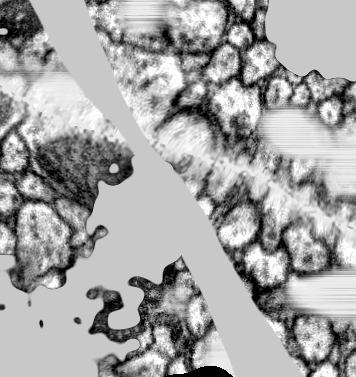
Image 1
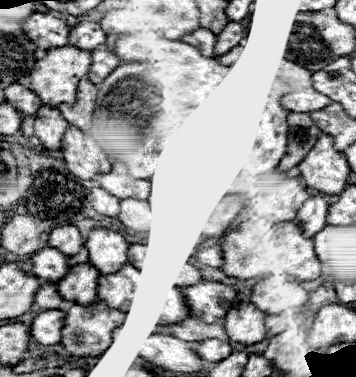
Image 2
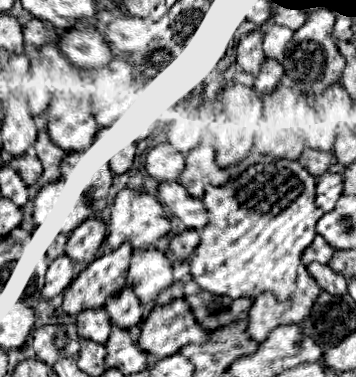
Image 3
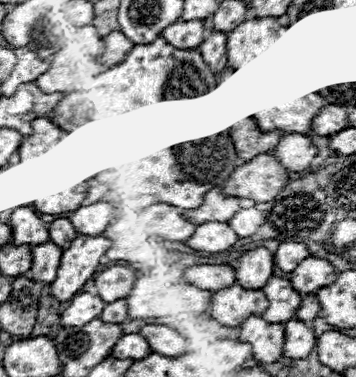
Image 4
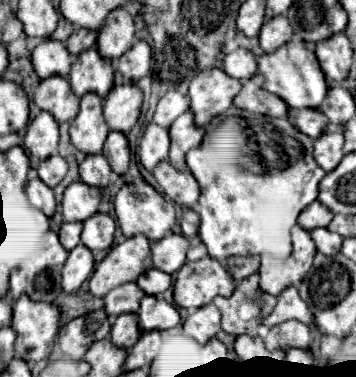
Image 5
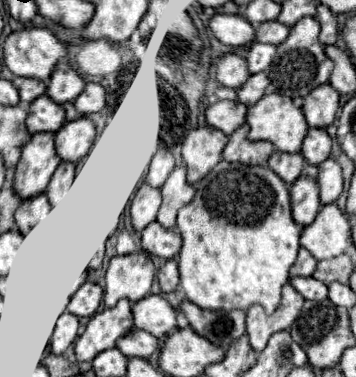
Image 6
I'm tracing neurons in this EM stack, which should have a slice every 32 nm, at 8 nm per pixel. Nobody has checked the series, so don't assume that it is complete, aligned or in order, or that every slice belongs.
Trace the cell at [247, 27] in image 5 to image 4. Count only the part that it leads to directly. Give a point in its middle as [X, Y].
[349, 140]

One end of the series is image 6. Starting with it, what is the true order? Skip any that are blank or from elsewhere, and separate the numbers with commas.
6, 2, 3, 4, 1, 5

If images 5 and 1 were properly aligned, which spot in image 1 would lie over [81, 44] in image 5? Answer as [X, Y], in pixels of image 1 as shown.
[272, 296]

